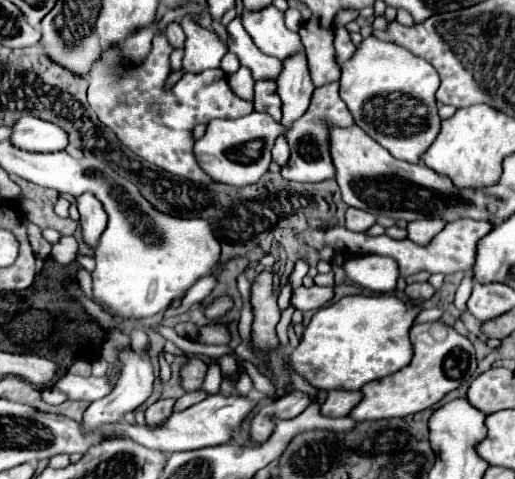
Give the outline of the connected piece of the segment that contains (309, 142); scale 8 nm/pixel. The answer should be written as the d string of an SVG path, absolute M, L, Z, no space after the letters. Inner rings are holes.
M328 83L324 87L316 87L312 93L312 101L308 111L292 125L286 133L286 141L290 145L290 161L282 169L282 177L288 181L302 181L302 183L320 183L326 179L334 179L334 165L328 149L328 133L332 127L352 127L352 113L340 99L340 83Z

